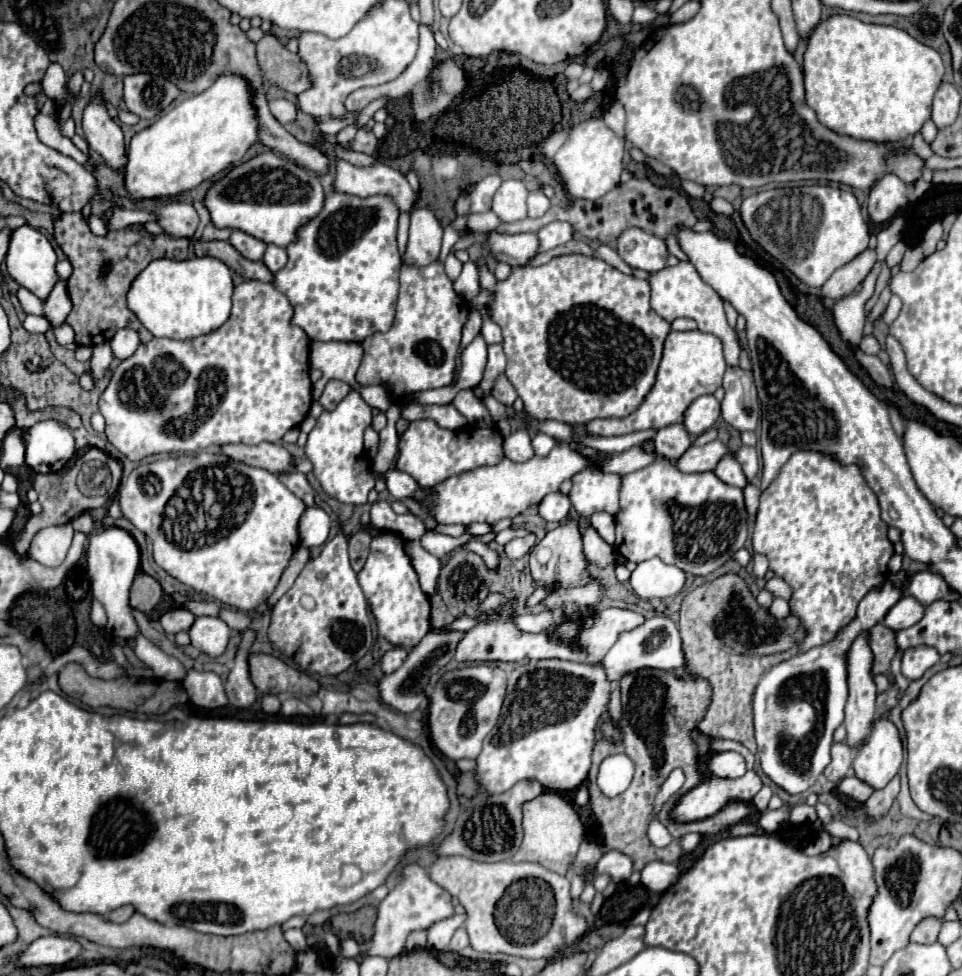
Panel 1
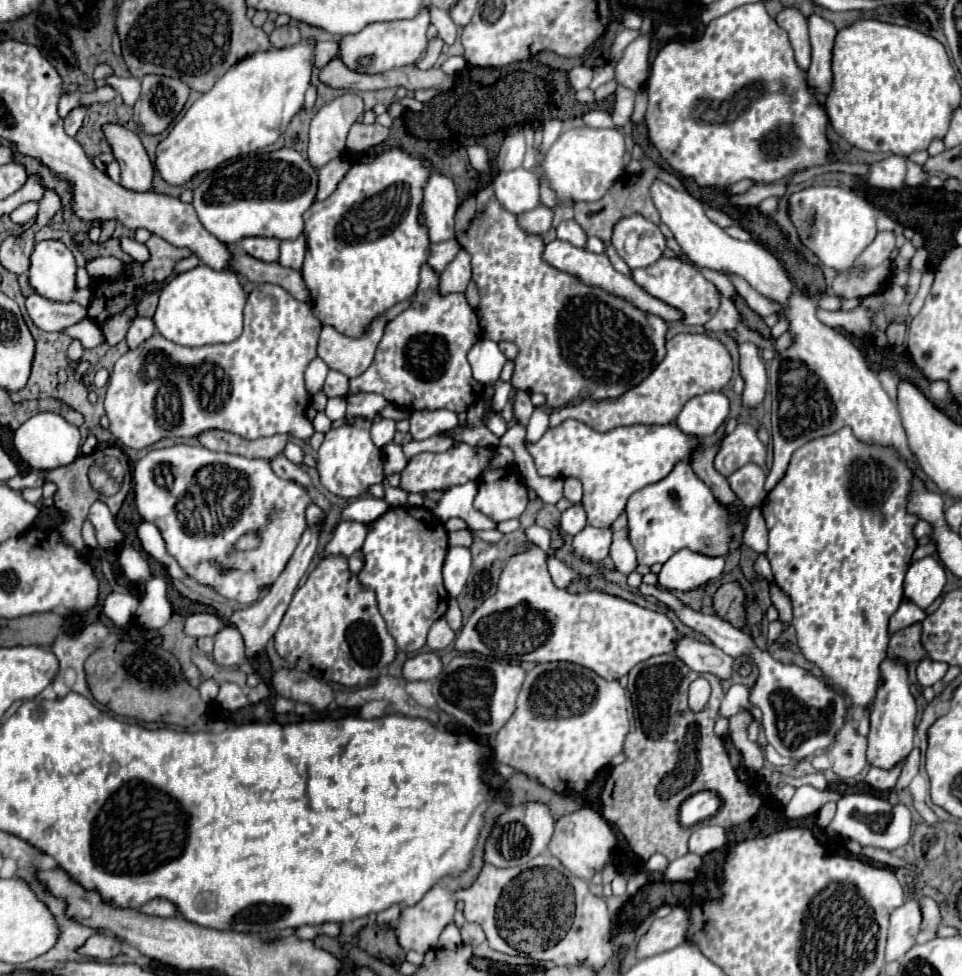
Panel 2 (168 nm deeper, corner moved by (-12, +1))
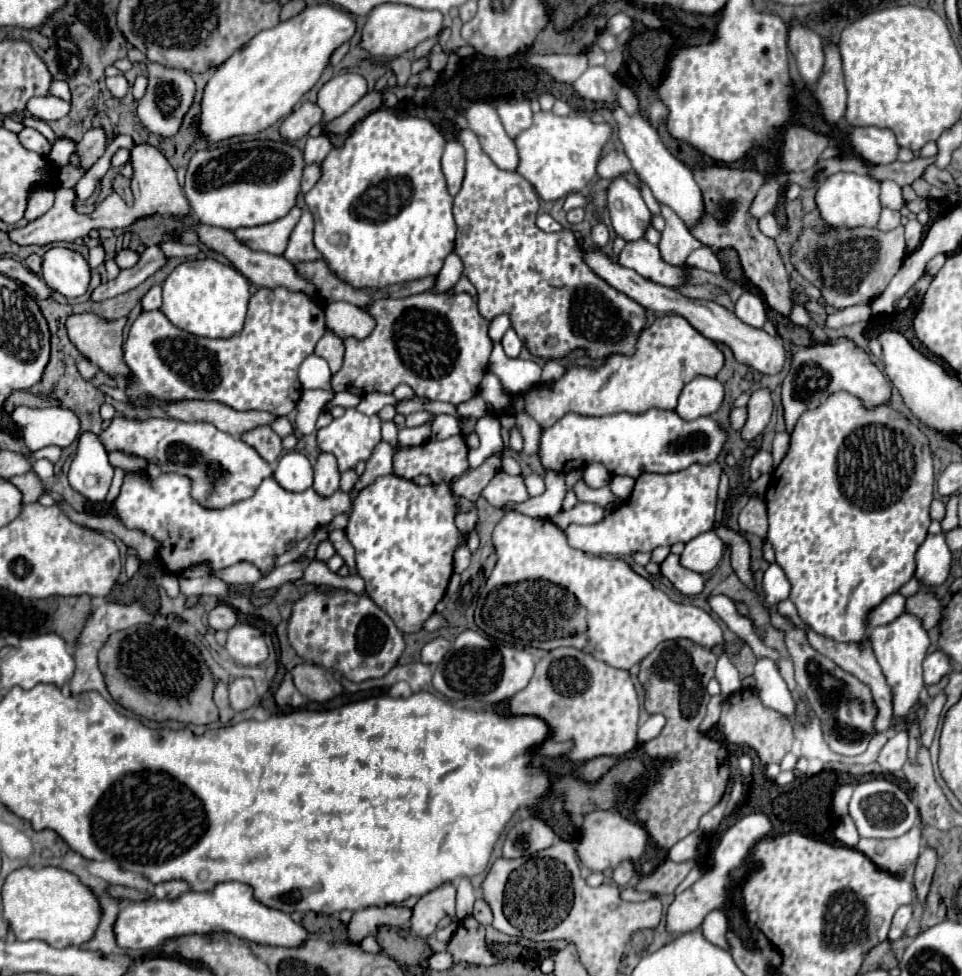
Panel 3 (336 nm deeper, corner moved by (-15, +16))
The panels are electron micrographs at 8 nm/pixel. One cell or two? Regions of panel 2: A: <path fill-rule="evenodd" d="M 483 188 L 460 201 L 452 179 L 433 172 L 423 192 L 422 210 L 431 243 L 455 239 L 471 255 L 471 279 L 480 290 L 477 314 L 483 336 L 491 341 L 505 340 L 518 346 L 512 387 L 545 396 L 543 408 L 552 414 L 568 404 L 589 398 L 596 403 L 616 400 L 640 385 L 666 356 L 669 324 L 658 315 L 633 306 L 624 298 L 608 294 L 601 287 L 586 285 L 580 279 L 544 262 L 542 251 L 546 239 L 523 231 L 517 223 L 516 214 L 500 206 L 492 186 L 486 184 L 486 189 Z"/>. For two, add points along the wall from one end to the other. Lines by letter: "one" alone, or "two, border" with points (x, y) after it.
A: two, border (460, 201), (454, 212), (454, 229), (457, 239)

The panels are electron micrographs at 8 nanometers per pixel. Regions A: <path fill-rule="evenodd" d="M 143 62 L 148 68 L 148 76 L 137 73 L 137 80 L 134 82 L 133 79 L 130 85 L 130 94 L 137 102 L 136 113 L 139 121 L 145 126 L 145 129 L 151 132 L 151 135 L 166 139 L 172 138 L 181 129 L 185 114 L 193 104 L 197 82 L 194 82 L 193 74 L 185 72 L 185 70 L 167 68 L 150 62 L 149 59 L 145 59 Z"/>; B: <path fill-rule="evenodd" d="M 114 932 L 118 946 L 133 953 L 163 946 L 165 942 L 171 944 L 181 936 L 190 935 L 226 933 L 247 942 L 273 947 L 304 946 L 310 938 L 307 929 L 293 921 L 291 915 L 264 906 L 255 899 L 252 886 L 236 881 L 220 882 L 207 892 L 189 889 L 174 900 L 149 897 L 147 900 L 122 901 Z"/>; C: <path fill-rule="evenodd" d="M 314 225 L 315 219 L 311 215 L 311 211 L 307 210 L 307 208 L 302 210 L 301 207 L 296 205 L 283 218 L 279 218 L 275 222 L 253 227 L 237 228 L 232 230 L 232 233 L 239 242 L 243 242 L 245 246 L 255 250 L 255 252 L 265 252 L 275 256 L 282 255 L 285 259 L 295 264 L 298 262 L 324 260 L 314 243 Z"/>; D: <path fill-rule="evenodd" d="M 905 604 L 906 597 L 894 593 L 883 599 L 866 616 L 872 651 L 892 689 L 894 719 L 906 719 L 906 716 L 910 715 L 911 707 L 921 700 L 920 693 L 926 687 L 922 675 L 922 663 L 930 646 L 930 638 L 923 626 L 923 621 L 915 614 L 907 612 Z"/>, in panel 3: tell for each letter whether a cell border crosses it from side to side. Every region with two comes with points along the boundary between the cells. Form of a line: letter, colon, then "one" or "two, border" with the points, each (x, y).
A: two, border (147, 76), (145, 93), (136, 101)
B: one
C: two, border (303, 210), (290, 232), (282, 255)
D: two, border (905, 610), (890, 622), (868, 630)

